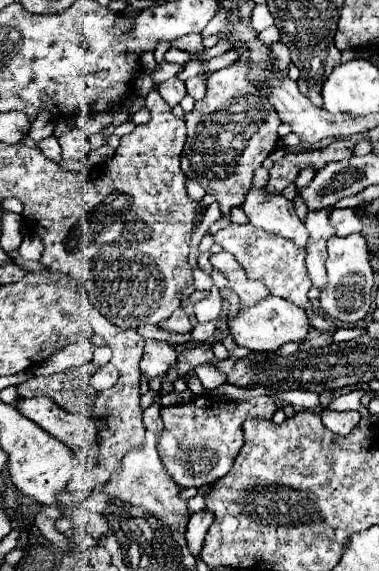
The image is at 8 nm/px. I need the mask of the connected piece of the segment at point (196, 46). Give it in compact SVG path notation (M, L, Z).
M185 35L185 37L181 37L181 39L175 39L171 45L177 47L177 49L181 49L181 51L185 51L185 53L189 53L189 55L191 55L193 59L197 59L199 63L205 61L205 59L203 59L205 47L203 47L203 43L201 43L201 35Z

